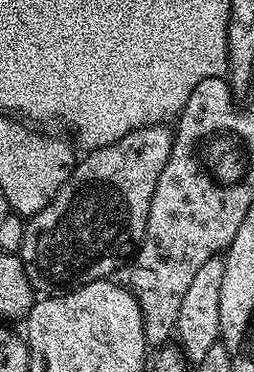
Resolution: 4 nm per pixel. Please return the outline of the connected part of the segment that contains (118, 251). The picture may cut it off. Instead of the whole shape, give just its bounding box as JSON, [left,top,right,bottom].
[19,124,173,295]

